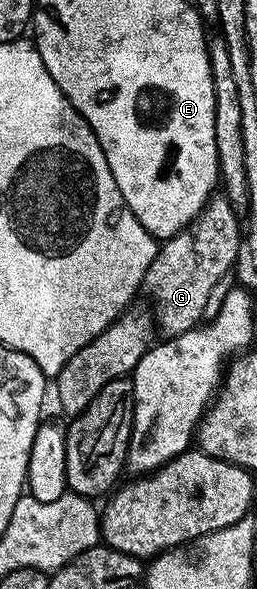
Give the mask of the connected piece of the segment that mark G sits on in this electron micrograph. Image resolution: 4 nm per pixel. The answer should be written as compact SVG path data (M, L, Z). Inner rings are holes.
M216 192L211 195L203 213L187 229L166 239L156 249L153 264L149 264L145 272L142 289L145 294L147 290L148 296L151 297L150 305L153 307L153 321L156 327L162 333L164 330L167 338L175 338L178 334L189 332L200 325L208 313L207 305L211 302L211 293L214 292L215 285L230 272L231 265L238 258L241 258L241 214L227 199L225 193Z

